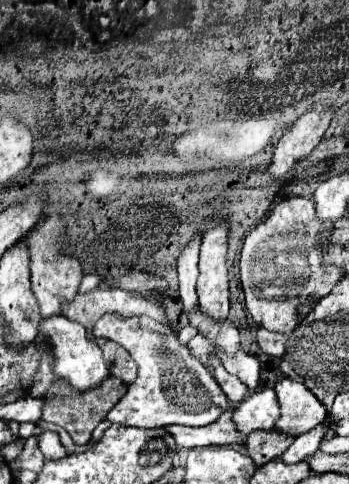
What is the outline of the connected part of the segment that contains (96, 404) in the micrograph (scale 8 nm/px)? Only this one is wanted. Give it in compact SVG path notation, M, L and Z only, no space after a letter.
M110 375L108 381L104 381L104 385L98 385L96 389L88 389L88 393L78 393L78 389L72 389L72 385L68 385L68 381L56 379L56 389L52 389L52 393L48 393L48 397L44 399L42 421L56 423L56 425L64 427L76 445L86 445L94 427L122 399L124 393L126 393L124 381L120 381L114 375Z

